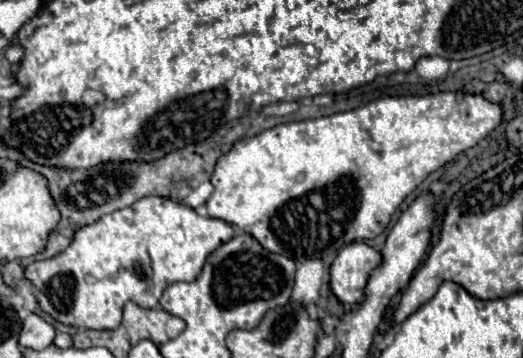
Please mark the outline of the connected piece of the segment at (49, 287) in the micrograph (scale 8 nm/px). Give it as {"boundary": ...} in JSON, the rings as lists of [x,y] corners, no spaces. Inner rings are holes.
{"boundary":[[[148,196],[128,208],[106,214],[98,222],[80,228],[66,252],[50,260],[32,262],[24,270],[24,276],[34,286],[34,296],[40,308],[54,320],[80,330],[114,330],[122,320],[122,308],[126,302],[136,302],[140,308],[156,308],[166,286],[174,282],[196,280],[208,254],[232,236],[232,226],[222,220],[208,216],[204,218],[196,210],[176,204],[168,198]]]}

